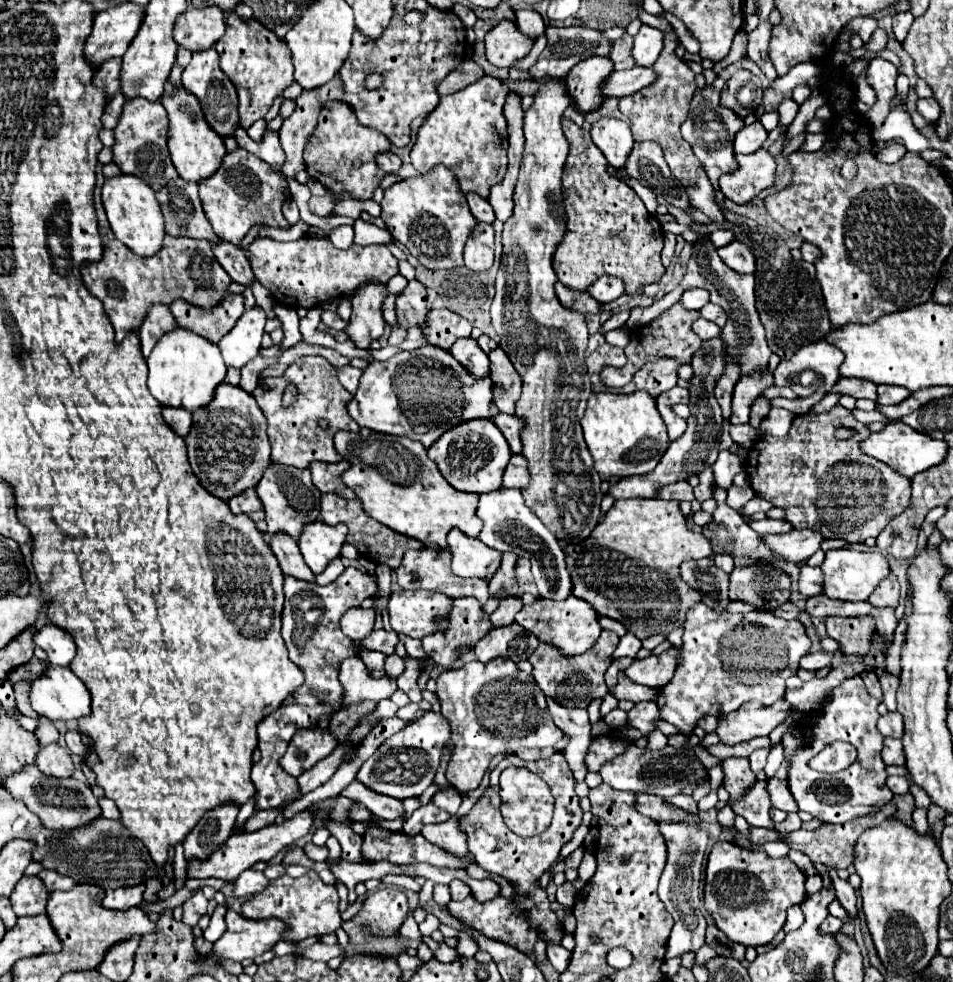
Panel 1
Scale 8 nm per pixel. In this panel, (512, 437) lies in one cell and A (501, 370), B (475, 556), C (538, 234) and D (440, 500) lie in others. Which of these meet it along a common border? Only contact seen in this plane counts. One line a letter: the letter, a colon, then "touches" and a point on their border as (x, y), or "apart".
A: touches (504, 412)
B: apart
C: touches (520, 430)
D: apart

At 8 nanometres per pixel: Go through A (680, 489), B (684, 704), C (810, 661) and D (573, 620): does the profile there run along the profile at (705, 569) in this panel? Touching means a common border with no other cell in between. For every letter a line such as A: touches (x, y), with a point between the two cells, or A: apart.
A: apart
B: touches (713, 608)
C: apart
D: apart

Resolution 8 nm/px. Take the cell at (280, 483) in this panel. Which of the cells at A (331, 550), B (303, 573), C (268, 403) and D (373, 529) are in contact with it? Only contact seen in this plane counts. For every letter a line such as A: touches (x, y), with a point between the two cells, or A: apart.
A: touches (306, 526)
B: touches (284, 534)
C: touches (289, 466)
D: touches (320, 507)

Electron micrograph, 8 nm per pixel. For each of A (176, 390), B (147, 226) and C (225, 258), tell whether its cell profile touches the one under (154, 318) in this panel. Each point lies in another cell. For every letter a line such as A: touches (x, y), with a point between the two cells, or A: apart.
A: touches (159, 340)
B: apart
C: apart

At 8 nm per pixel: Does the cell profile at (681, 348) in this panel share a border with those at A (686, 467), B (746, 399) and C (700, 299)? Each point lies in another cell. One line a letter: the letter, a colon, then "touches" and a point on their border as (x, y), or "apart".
A: touches (695, 351)
B: apart
C: touches (687, 308)

